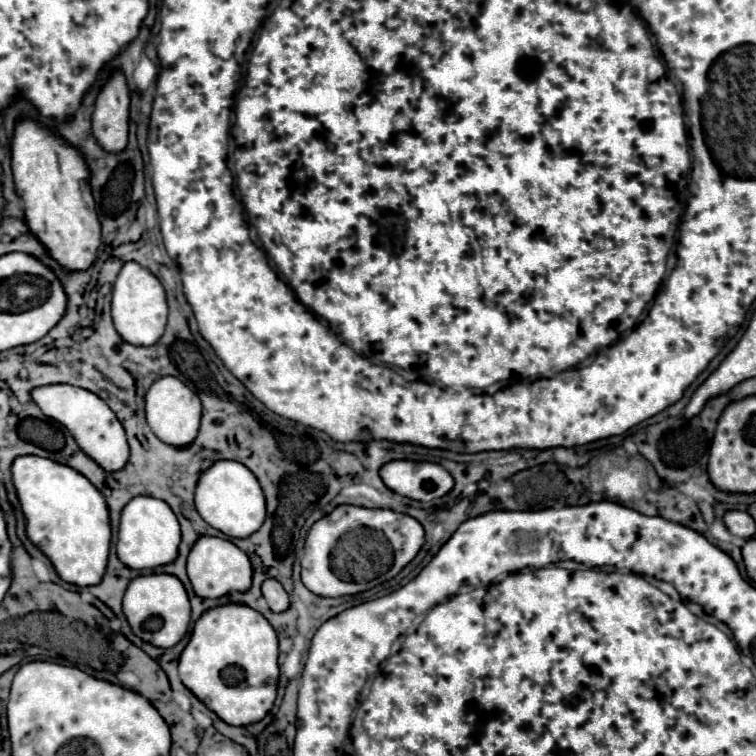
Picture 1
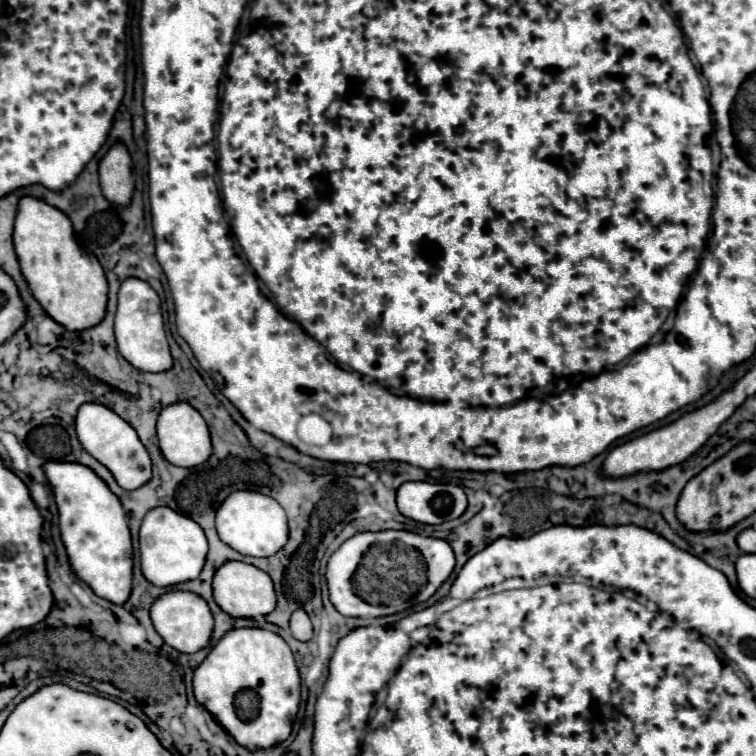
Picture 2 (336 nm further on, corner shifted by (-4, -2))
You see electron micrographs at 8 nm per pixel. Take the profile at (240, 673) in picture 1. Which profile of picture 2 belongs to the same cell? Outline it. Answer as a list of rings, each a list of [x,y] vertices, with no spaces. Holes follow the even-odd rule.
[[[231,629],[223,635],[197,667],[193,691],[213,719],[249,751],[269,749],[289,739],[291,721],[297,717],[301,703],[301,679],[291,649],[267,629]]]

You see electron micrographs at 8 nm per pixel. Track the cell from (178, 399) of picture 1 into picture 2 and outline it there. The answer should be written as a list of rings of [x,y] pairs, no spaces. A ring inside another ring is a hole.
[[[173,403],[165,407],[157,419],[159,447],[165,459],[177,467],[197,467],[211,457],[211,435],[205,419],[189,403]]]

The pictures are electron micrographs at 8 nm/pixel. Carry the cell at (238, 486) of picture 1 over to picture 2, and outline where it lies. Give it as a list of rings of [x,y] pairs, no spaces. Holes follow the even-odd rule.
[[[235,491],[217,511],[217,533],[235,551],[251,557],[271,557],[287,543],[287,515],[275,499],[257,491]]]

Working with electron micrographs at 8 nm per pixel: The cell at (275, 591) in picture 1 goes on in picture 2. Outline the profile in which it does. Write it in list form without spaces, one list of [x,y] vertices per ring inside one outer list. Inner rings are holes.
[[[295,611],[291,615],[291,633],[299,641],[311,641],[311,637],[313,637],[313,625],[311,625],[311,621],[309,621],[309,617],[307,617],[305,611]]]

